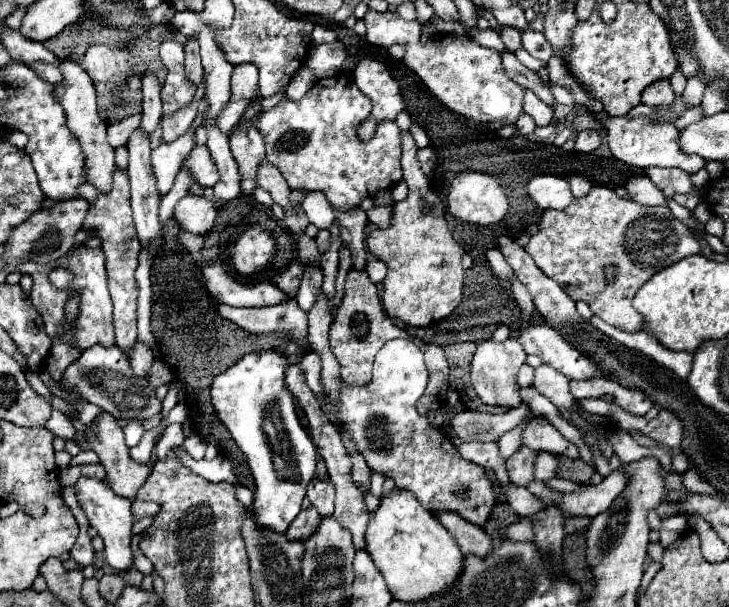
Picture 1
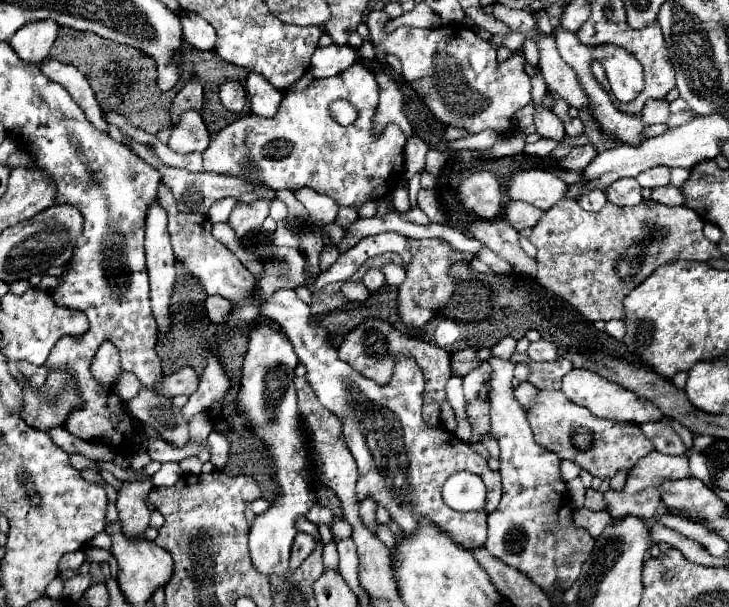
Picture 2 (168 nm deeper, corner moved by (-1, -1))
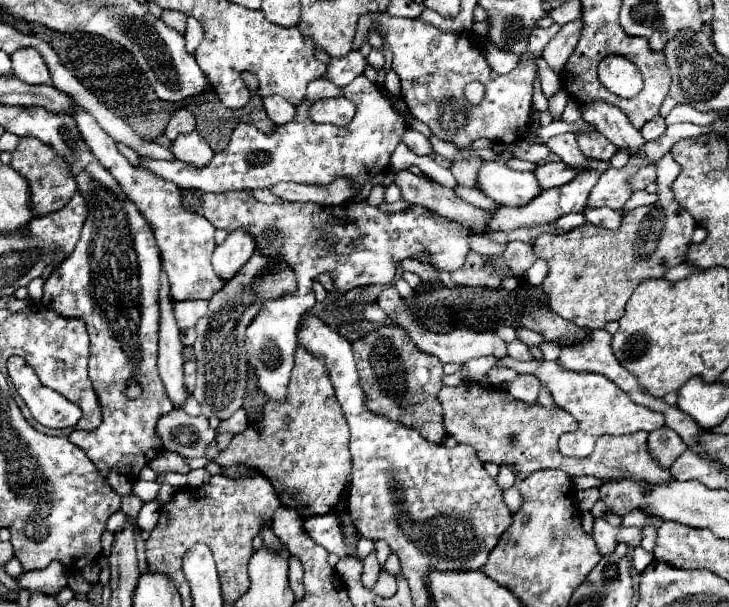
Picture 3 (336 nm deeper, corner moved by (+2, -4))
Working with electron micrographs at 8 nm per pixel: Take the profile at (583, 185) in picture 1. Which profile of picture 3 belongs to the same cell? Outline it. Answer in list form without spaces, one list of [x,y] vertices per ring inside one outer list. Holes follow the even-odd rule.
[[[598,207],[598,209],[586,209],[584,211],[588,223],[598,225],[598,227],[606,227],[606,229],[618,229],[622,223],[622,213],[608,209],[608,207]]]

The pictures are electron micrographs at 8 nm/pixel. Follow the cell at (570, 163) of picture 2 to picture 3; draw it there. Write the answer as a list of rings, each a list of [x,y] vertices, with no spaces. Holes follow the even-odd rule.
[[[558,161],[558,163],[544,163],[540,167],[536,167],[534,171],[536,179],[538,179],[538,185],[542,189],[550,189],[550,187],[560,187],[560,185],[566,185],[568,181],[572,181],[578,173],[568,167],[566,163]]]

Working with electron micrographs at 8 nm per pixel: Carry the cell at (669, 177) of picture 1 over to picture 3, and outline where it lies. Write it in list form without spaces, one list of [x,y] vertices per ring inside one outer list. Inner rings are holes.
[[[646,165],[646,167],[638,169],[638,173],[628,181],[628,185],[632,191],[640,191],[640,189],[646,189],[652,181],[656,181],[656,167]]]

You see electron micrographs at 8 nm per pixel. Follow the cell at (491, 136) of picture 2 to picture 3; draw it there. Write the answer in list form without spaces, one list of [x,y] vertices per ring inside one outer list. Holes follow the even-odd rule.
[[[406,129],[404,131],[404,137],[402,137],[402,143],[416,155],[432,155],[432,145],[428,141],[428,137],[424,137],[422,133],[414,131],[414,129]]]

